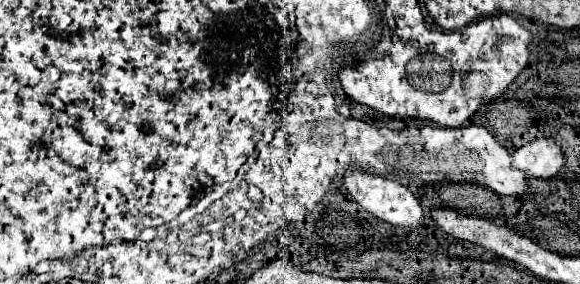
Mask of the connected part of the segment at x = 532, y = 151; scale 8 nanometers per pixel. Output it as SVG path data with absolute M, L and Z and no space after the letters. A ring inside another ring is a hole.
M536 138L512 154L512 168L534 178L550 178L562 164L564 152L553 138Z

